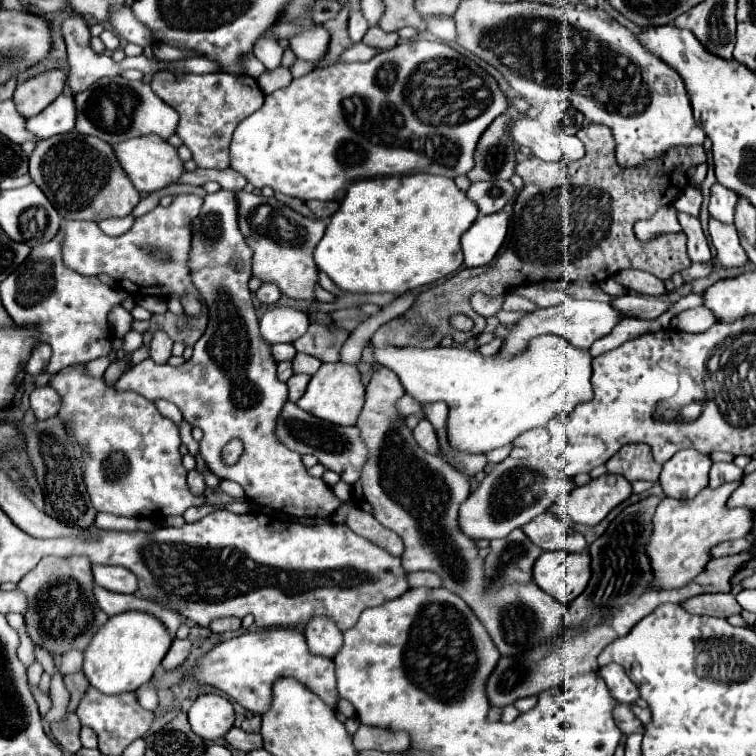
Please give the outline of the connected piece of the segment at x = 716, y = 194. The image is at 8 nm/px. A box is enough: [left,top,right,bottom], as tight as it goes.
[709,183,739,223]

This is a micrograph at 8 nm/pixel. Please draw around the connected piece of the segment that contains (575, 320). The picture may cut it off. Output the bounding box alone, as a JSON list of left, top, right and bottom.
[497,301,625,359]

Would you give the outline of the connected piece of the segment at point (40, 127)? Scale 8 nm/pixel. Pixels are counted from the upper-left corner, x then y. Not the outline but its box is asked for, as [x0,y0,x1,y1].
[27,95,75,139]

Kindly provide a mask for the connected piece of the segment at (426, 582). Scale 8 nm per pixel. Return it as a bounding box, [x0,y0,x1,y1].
[407,571,443,587]

